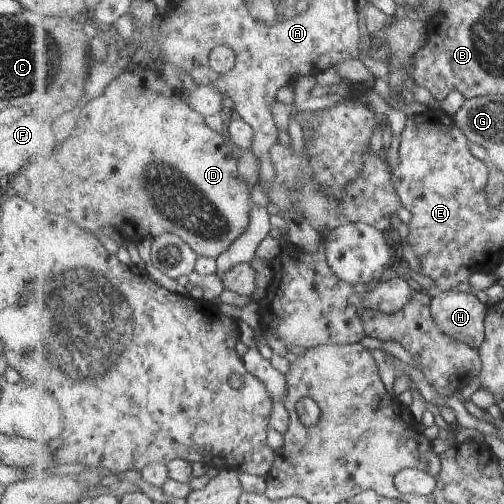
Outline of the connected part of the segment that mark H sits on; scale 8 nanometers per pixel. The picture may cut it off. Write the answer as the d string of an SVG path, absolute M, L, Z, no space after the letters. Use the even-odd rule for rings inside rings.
M438 292L432 296L432 316L441 332L479 349L485 343L487 306L467 292Z

